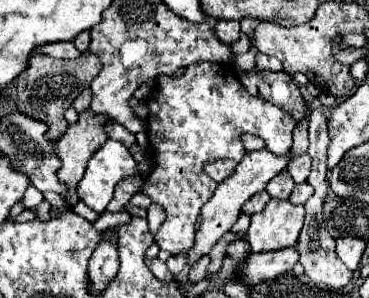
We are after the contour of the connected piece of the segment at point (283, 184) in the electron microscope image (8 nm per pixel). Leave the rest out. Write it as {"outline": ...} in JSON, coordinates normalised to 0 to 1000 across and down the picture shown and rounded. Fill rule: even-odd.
{"outline":[[[764,574],[764,587],[753,587],[753,601],[737,601],[737,607],[721,621],[721,641],[726,641],[726,654],[743,661],[743,668],[780,668],[791,628],[797,628],[797,607],[786,601],[780,574]]]}

